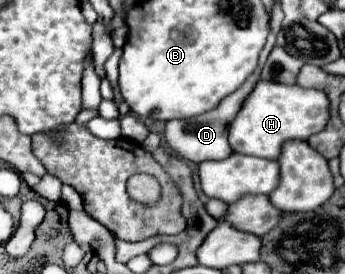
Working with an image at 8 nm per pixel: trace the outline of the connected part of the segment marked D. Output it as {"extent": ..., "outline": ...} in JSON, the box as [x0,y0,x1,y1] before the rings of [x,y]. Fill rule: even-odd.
{"extent":[165,57,265,163],"outline":[[[261,57],[261,63],[259,63],[257,71],[237,91],[233,91],[233,95],[227,95],[225,99],[221,99],[221,103],[213,111],[205,111],[205,115],[195,115],[193,119],[171,119],[167,123],[165,139],[183,159],[201,163],[201,161],[209,161],[209,159],[225,159],[225,157],[229,157],[233,153],[231,147],[229,147],[229,141],[227,141],[229,125],[231,125],[233,117],[239,113],[239,109],[241,109],[243,101],[247,99],[247,95],[253,91],[255,83],[259,81],[259,73],[261,73],[263,61],[265,59]]]}

